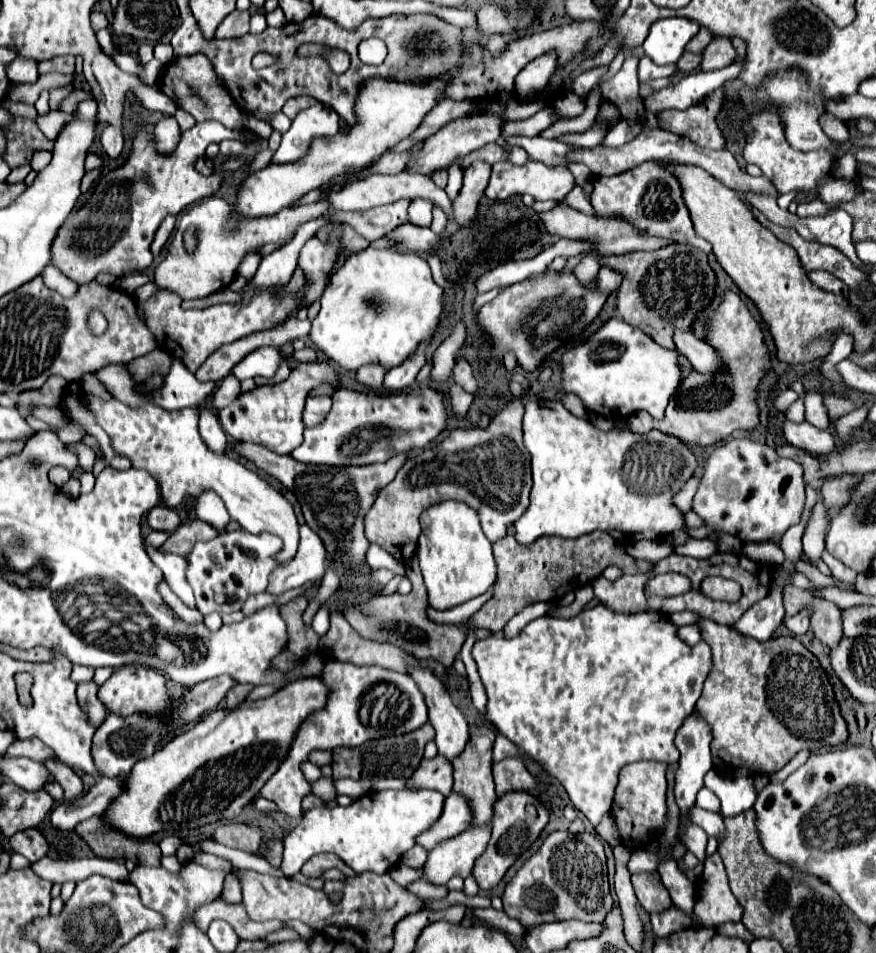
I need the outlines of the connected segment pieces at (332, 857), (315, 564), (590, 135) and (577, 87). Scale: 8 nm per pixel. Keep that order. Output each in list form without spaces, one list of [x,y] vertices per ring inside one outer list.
[[[324,854],[324,856],[314,856],[308,864],[304,864],[302,874],[310,876],[310,878],[320,878],[326,870],[330,868],[338,868],[342,870],[346,876],[356,876],[356,872],[352,868],[348,868],[336,854]]]
[[[308,524],[300,526],[300,532],[302,536],[296,556],[286,566],[276,570],[276,574],[272,574],[268,594],[282,594],[290,588],[302,586],[308,580],[324,576],[324,558],[326,558],[324,542]]]
[[[594,126],[582,134],[562,134],[558,136],[560,142],[566,142],[566,144],[576,144],[576,146],[584,146],[584,148],[594,148],[600,144],[600,138],[604,138],[604,134],[608,132],[610,126]]]
[[[600,66],[600,70],[590,70],[588,74],[580,74],[580,78],[574,80],[574,84],[572,84],[572,88],[568,92],[576,94],[576,96],[586,96],[590,92],[590,88],[598,82],[598,78],[604,76],[606,72],[608,72],[608,68]]]

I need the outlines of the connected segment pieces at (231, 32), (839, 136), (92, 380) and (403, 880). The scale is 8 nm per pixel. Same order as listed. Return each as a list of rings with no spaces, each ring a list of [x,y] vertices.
[[[234,10],[232,14],[228,14],[228,18],[224,18],[224,22],[216,28],[216,38],[238,38],[244,36],[248,32],[248,22],[250,22],[250,14],[248,12],[240,12]]]
[[[824,112],[824,114],[820,116],[820,126],[822,126],[822,130],[826,132],[826,136],[832,138],[834,142],[846,142],[848,136],[850,136],[846,124],[844,124],[842,120],[834,118],[834,116],[828,114],[828,112]]]
[[[92,372],[82,374],[82,380],[84,380],[84,390],[88,390],[90,394],[96,394],[100,398],[112,398],[112,394],[104,388],[104,384],[100,384],[96,376],[92,376]]]
[[[396,864],[396,866],[392,866],[392,868],[390,868],[390,874],[392,874],[392,878],[396,878],[396,882],[400,882],[402,886],[408,886],[408,884],[424,878],[424,872],[422,872],[422,870],[408,868],[406,864]]]

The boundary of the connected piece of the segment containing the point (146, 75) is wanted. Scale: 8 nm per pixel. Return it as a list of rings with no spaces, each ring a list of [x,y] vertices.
[[[154,58],[154,60],[150,60],[150,62],[146,62],[146,64],[140,64],[140,66],[142,66],[140,80],[142,80],[144,84],[148,84],[148,86],[156,84],[156,74],[160,74],[160,70],[162,70],[164,64],[160,64],[160,62]]]

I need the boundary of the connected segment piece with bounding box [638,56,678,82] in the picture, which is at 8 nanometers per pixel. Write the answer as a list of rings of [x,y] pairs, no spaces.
[[[644,56],[638,64],[638,78],[640,82],[650,82],[654,78],[668,78],[676,72],[676,64],[666,64],[665,66],[656,66],[648,56]]]

